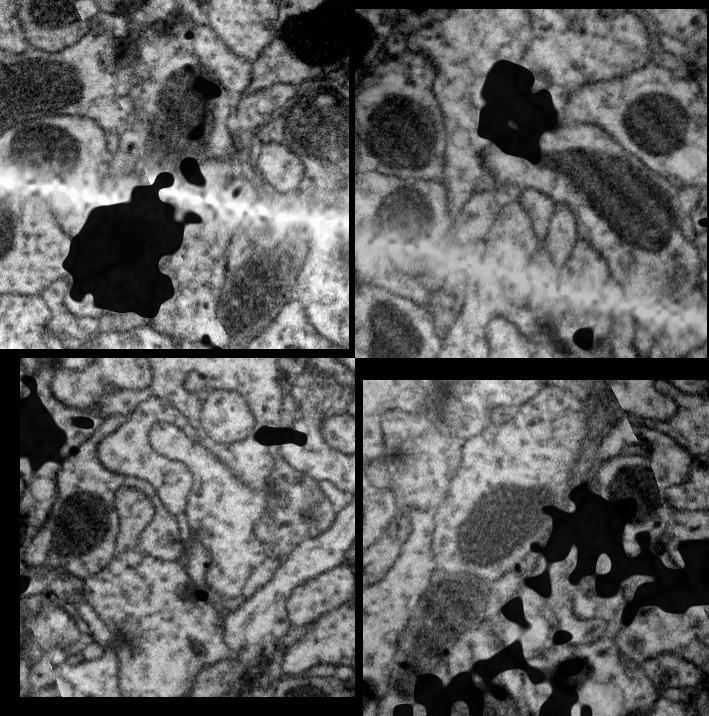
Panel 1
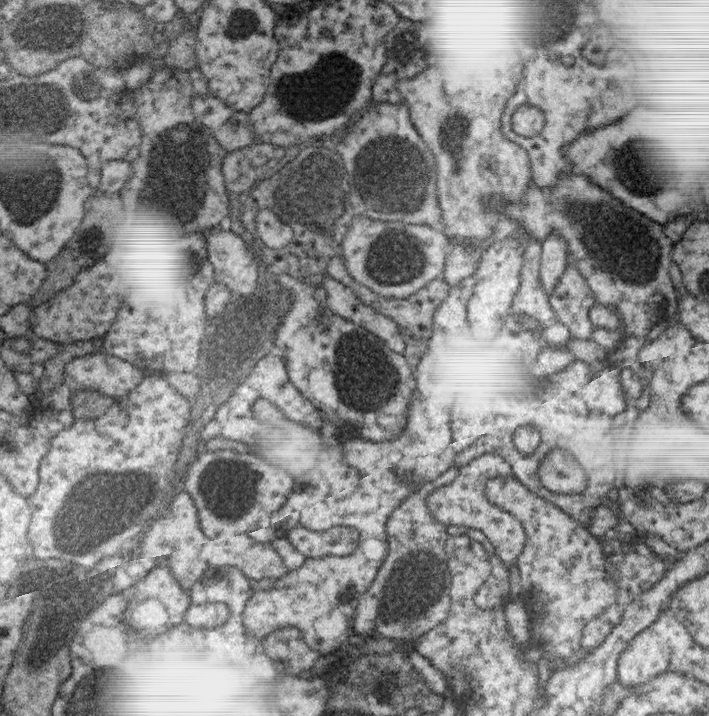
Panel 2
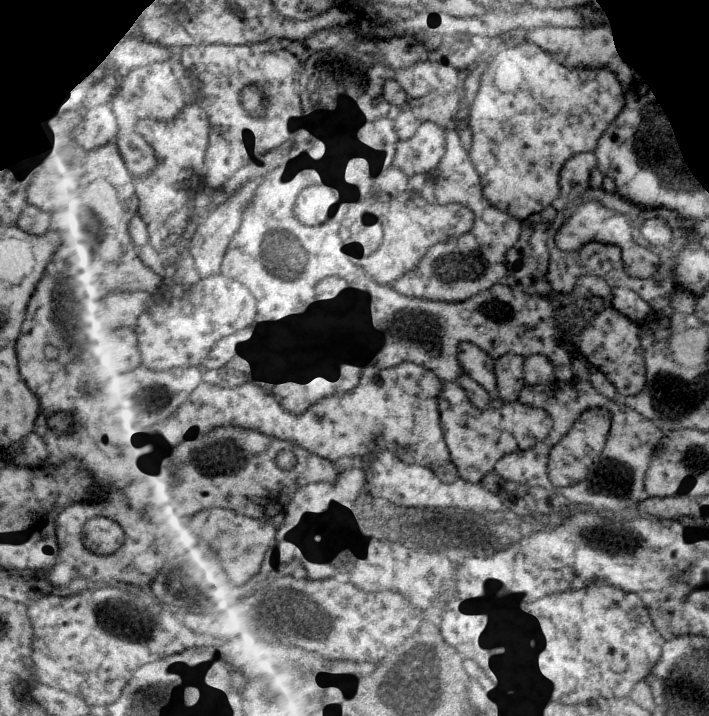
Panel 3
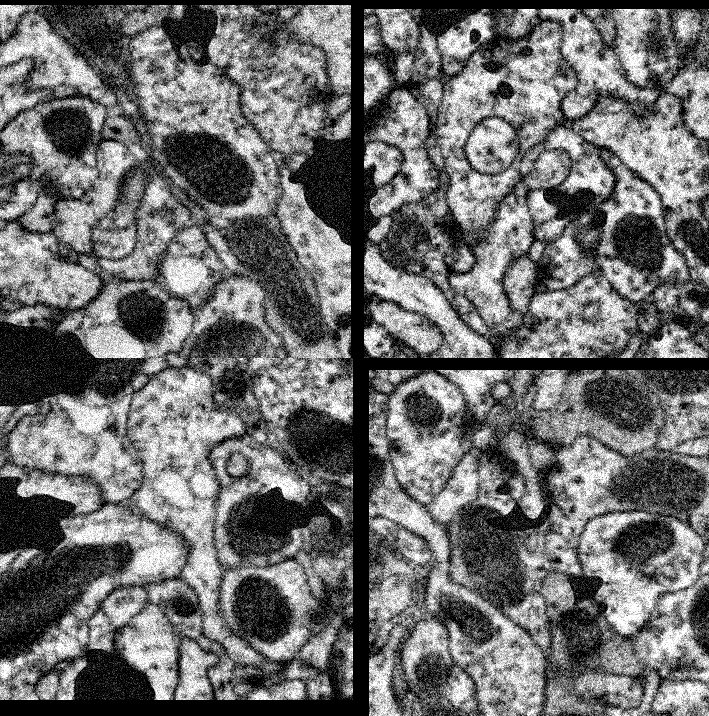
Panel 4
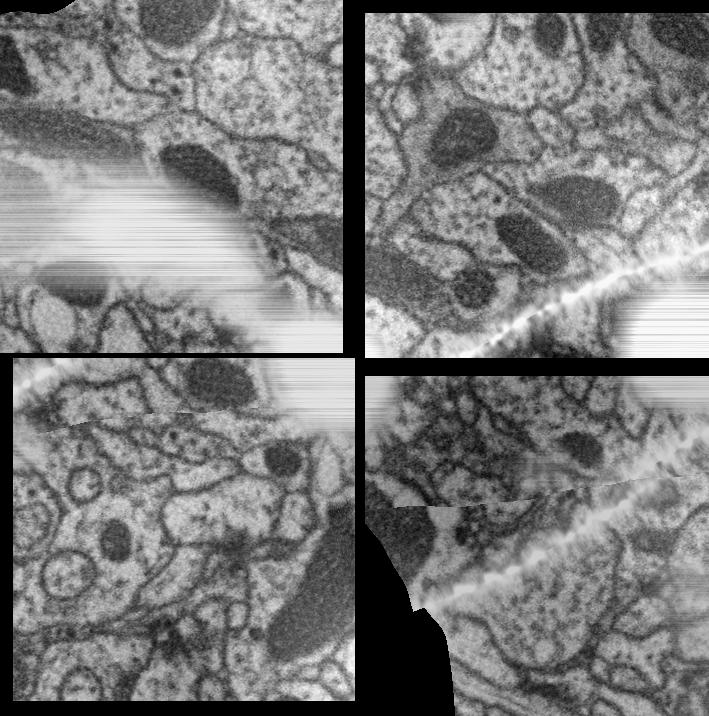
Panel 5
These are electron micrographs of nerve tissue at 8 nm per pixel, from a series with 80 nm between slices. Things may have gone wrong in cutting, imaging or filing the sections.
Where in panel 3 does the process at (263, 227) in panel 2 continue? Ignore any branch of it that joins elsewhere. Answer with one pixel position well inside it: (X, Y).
(242, 542)

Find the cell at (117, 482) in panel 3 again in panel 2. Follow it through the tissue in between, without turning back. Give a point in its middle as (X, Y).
(626, 259)

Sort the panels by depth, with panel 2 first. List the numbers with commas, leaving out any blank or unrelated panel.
2, 1, 4, 5, 3

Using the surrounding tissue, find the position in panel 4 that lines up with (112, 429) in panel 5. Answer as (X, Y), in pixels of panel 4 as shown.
(620, 65)

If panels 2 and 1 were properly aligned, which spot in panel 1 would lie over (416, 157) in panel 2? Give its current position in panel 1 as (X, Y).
(427, 116)

